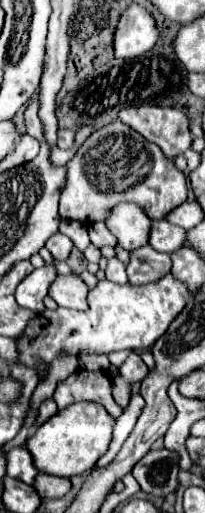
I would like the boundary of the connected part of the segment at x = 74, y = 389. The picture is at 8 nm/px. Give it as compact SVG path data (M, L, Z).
M78 368L64 382L56 386L54 400L58 408L66 408L74 402L96 402L104 404L106 412L116 420L122 414L122 408L112 398L112 380L104 371L88 371Z

